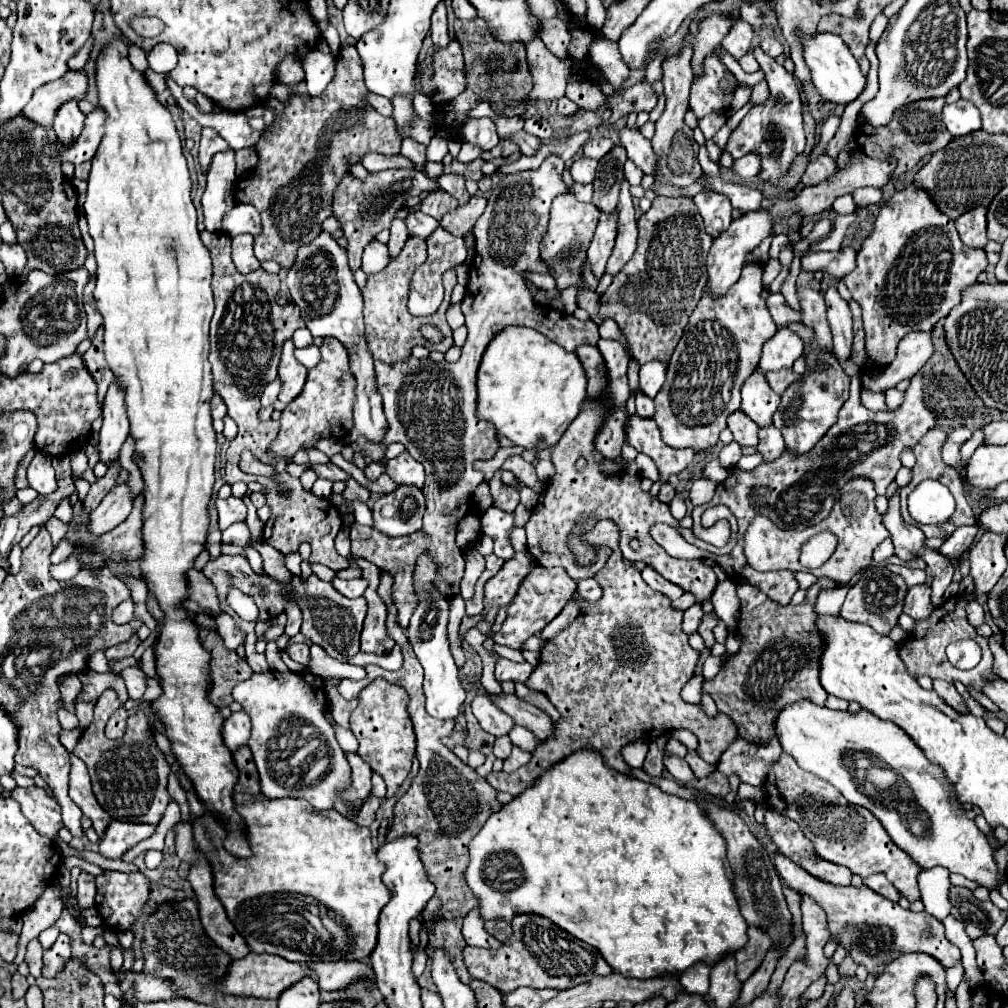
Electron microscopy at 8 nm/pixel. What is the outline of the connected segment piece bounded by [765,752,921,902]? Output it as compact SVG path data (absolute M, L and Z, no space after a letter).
M783 752L779 760L771 764L765 780L765 790L767 806L781 816L795 820L803 828L803 834L813 842L815 854L819 854L823 860L847 866L861 878L867 878L873 872L885 872L889 882L909 902L921 898L917 888L917 876L921 872L919 866L889 838L883 824L867 808L849 804L839 790L835 790L819 776L801 770L791 754Z

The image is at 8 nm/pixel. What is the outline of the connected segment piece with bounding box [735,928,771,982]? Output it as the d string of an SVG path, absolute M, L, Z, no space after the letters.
M749 928L747 936L749 936L747 946L735 954L737 978L741 982L745 982L755 972L755 968L759 968L759 964L763 962L765 954L769 950L769 944L771 944L771 940L767 940L767 936L763 936L763 932L759 932L759 928Z

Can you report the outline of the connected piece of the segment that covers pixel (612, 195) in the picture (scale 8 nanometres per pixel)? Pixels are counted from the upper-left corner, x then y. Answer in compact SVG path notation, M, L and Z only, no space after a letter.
M615 146L609 154L605 154L599 160L597 178L593 182L595 194L591 200L599 208L599 212L605 212L605 214L615 212L617 198L619 198L619 186L623 180L625 160L627 160L627 152L623 146Z

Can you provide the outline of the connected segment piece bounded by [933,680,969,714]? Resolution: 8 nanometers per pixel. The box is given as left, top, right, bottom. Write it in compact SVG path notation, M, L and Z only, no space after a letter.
M933 680L933 690L951 706L951 708L955 708L955 710L959 710L959 712L969 712L969 708L967 708L967 704L963 702L963 700L959 700L959 692L955 690L955 686L951 684L951 682L943 682L943 680Z

